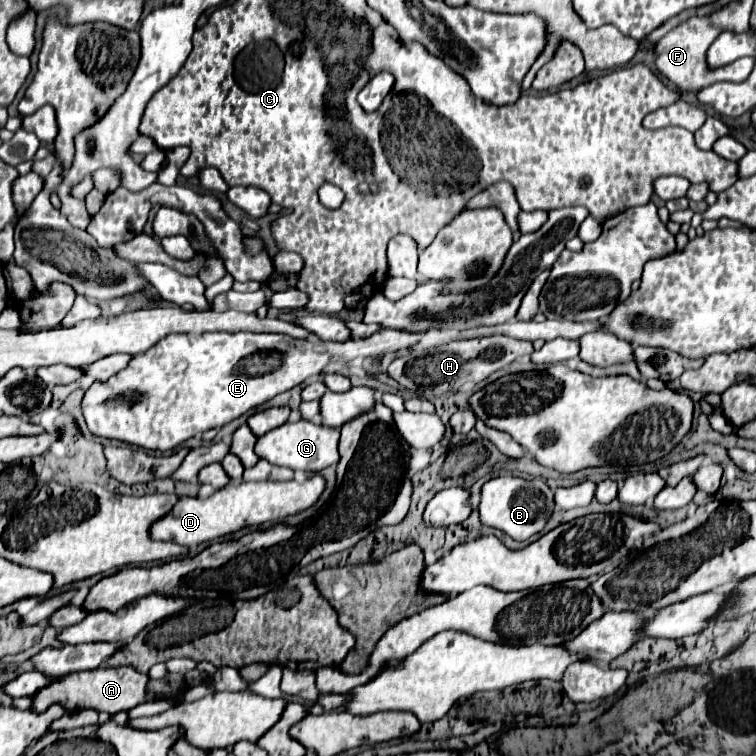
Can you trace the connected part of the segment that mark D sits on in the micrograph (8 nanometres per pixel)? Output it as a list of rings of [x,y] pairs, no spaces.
[[[315,474],[301,484],[295,480],[227,484],[209,498],[181,498],[179,504],[175,504],[175,508],[163,520],[155,522],[151,538],[169,540],[195,548],[201,542],[213,542],[249,526],[261,526],[265,522],[279,522],[287,516],[295,516],[311,508],[321,498],[323,490],[325,490],[325,478],[321,474]]]

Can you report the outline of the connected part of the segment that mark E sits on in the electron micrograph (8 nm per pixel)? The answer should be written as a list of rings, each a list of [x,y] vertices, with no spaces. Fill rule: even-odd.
[[[209,332],[169,334],[107,382],[93,382],[83,398],[83,416],[95,436],[115,438],[145,450],[167,452],[185,440],[229,424],[273,396],[303,384],[333,362],[357,362],[367,356],[397,352],[417,342],[409,332],[375,332],[363,340],[323,344],[285,334]]]

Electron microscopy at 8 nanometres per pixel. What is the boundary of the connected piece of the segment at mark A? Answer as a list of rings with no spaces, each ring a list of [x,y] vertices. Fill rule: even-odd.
[[[121,666],[121,668],[97,668],[97,670],[85,670],[85,672],[75,672],[67,674],[65,678],[57,680],[55,684],[49,684],[43,688],[43,692],[33,696],[33,710],[35,712],[45,712],[51,704],[61,704],[63,708],[69,708],[69,712],[84,708],[95,708],[97,712],[107,712],[107,714],[117,714],[117,712],[129,712],[131,708],[145,704],[145,702],[155,702],[157,696],[153,696],[147,690],[149,676],[137,672],[131,666]]]

